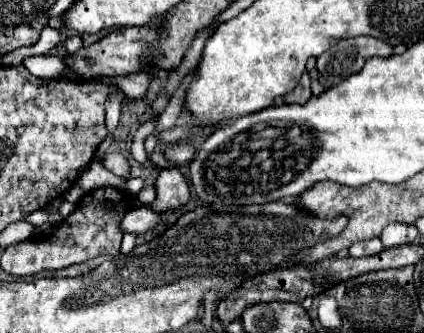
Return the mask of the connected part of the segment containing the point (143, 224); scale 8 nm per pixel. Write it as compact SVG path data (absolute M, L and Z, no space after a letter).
M140 207L140 209L130 209L124 219L120 221L120 231L122 233L146 233L152 225L158 223L158 213Z

